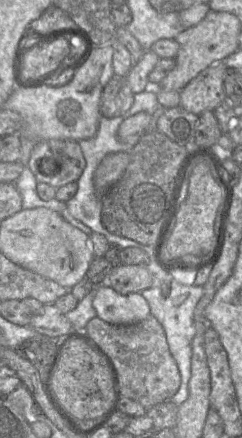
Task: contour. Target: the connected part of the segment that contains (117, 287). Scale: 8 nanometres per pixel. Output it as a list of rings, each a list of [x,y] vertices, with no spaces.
[[[119,264],[118,266],[114,267],[112,271],[106,276],[106,278],[100,284],[94,285],[102,285],[108,286],[113,288],[117,293],[121,295],[127,295],[132,293],[140,293],[145,289],[153,287],[153,275],[150,272],[147,264],[137,264],[137,265],[123,265]]]

